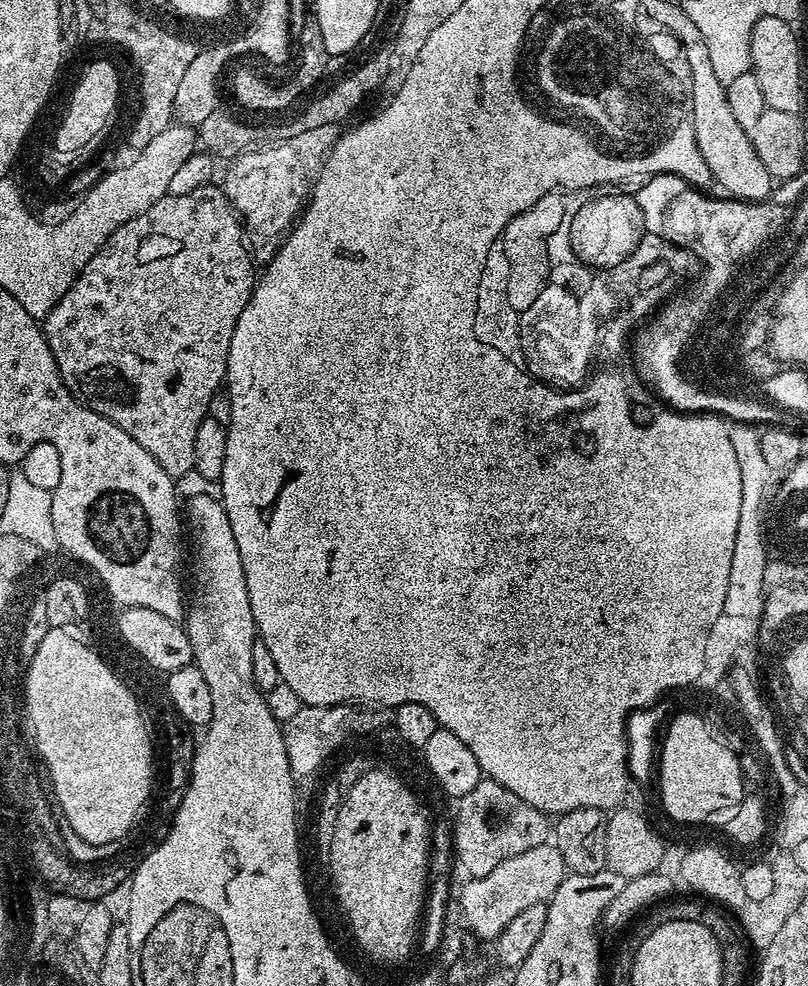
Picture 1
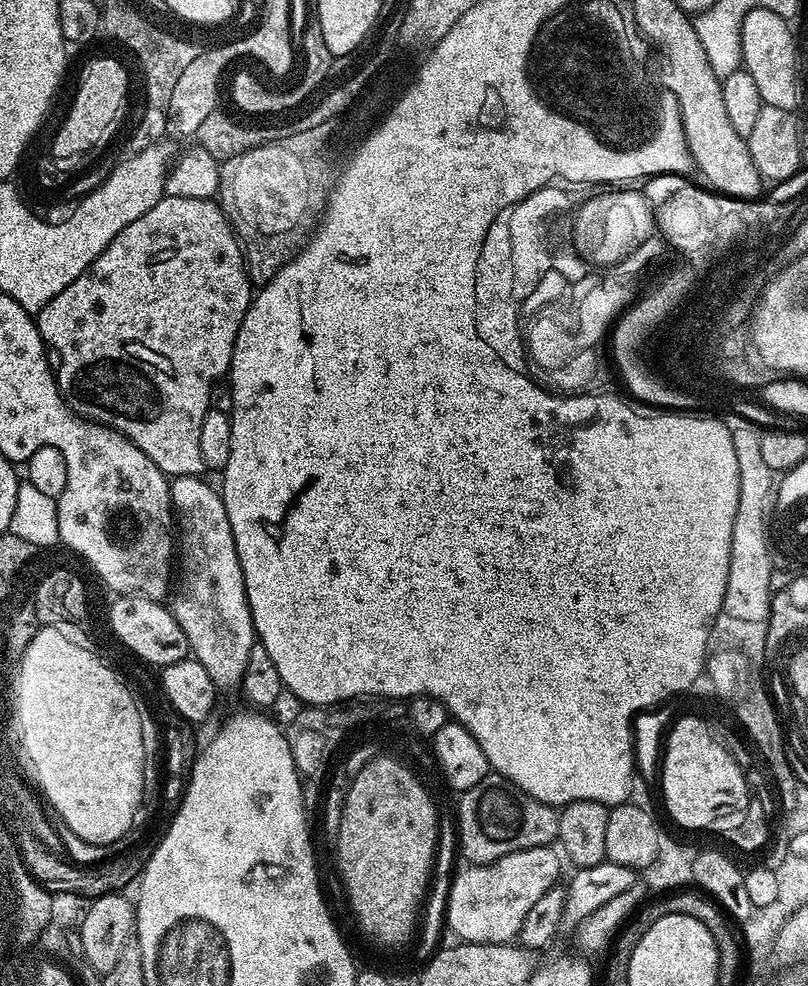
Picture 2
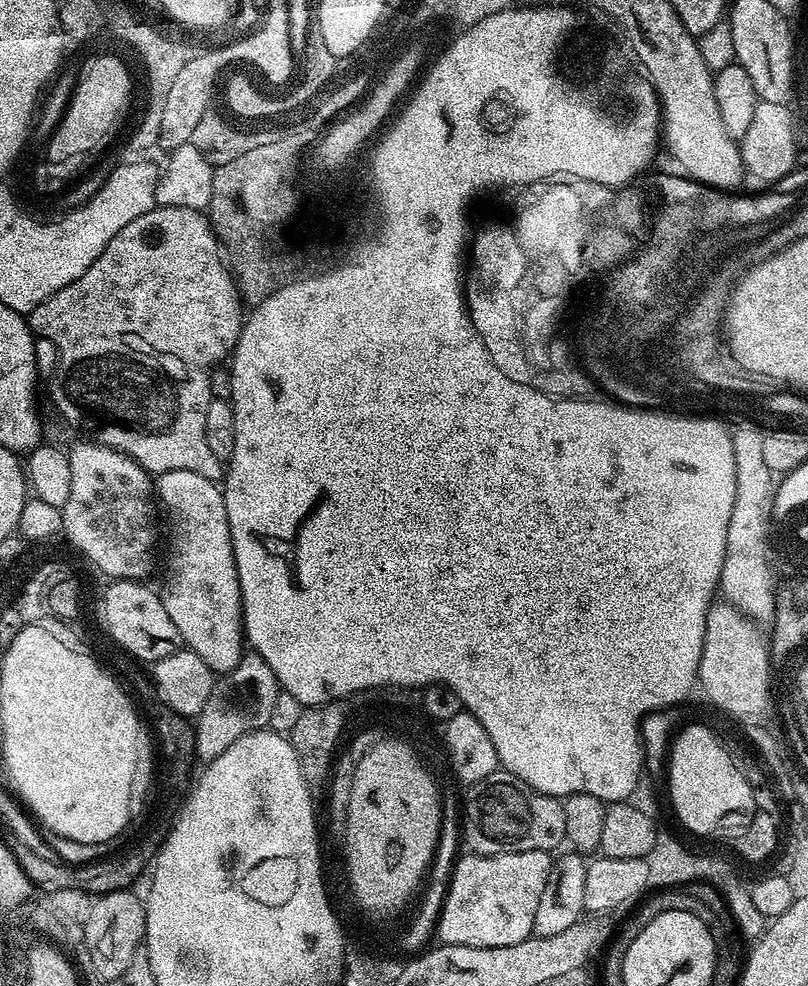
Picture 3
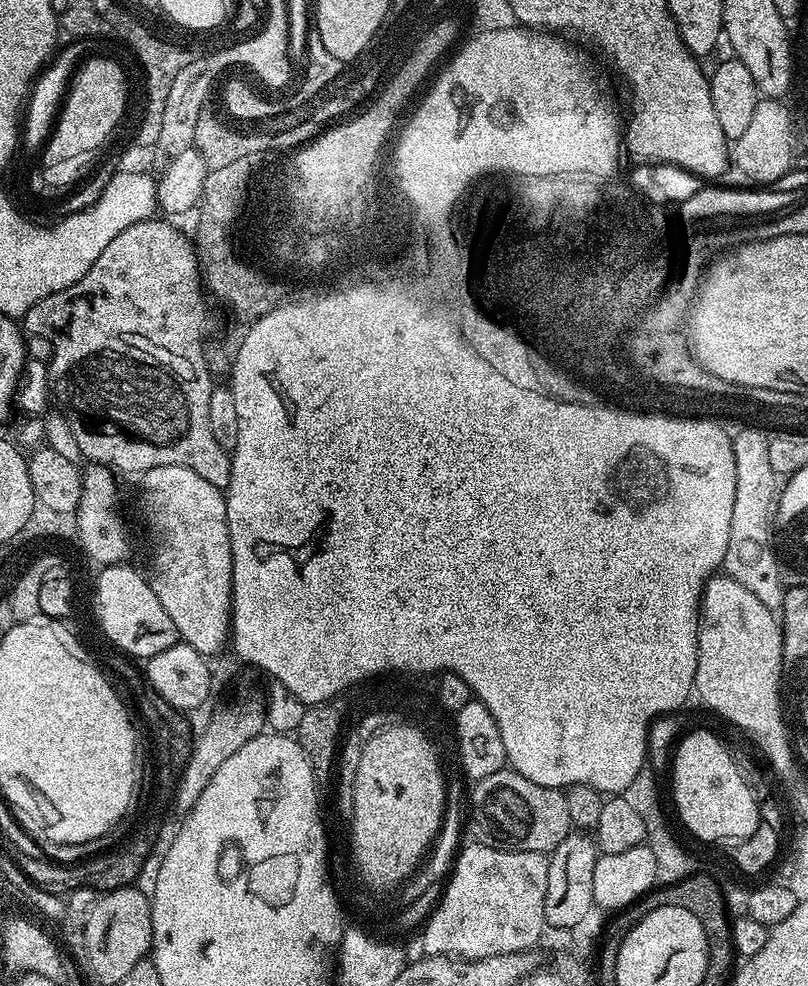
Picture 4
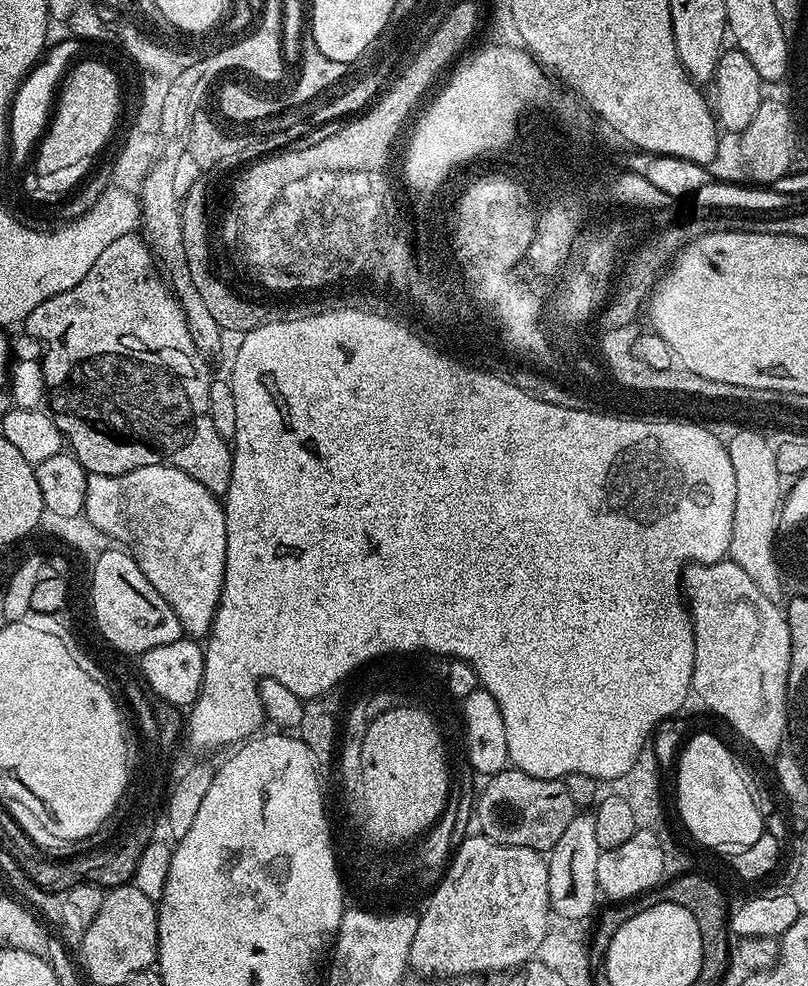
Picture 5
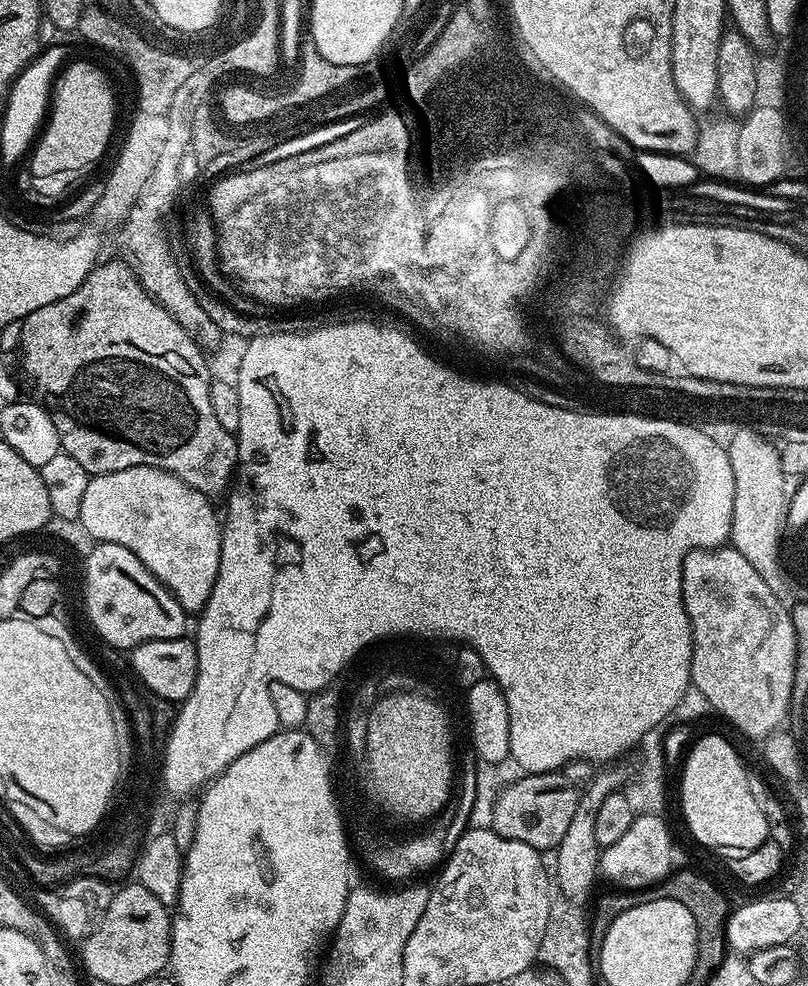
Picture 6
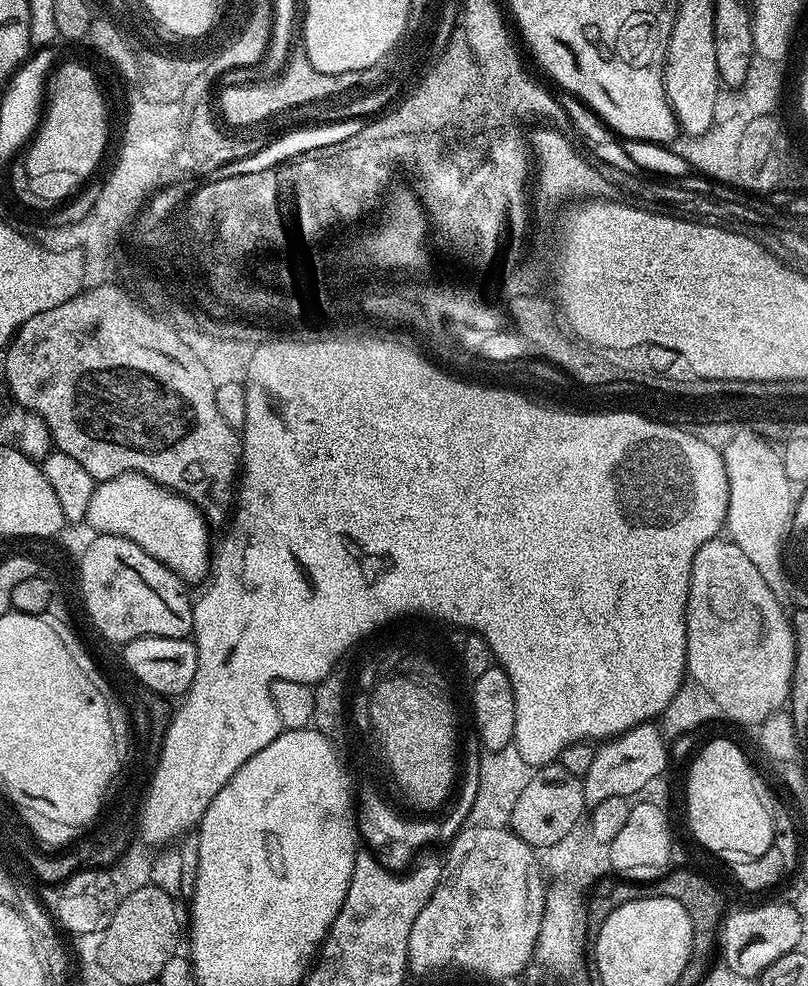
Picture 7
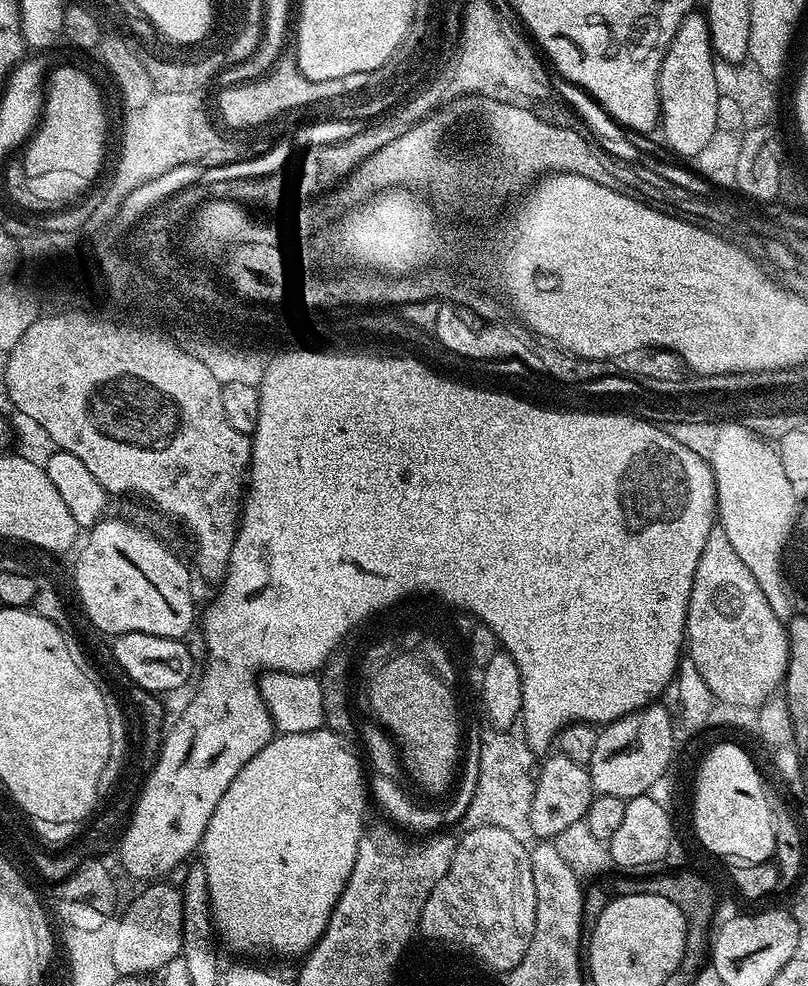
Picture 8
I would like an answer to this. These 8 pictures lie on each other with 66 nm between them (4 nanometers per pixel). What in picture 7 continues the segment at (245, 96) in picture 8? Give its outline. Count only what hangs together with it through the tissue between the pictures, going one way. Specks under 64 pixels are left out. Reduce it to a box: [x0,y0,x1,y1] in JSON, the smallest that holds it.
[216,36,348,122]

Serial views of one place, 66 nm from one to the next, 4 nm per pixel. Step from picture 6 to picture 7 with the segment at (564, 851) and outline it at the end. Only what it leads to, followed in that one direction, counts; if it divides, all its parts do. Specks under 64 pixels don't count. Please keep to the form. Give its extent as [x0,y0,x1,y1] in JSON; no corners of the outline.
[582,722,669,809]

